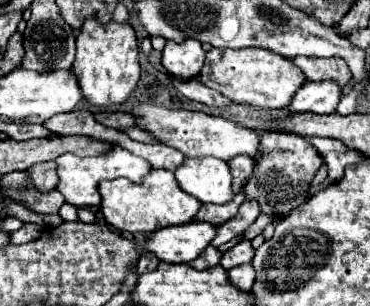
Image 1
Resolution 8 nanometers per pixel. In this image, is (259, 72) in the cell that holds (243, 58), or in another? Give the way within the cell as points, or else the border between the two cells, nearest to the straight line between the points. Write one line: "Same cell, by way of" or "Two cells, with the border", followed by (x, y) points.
Same cell, by way of (238, 63)

